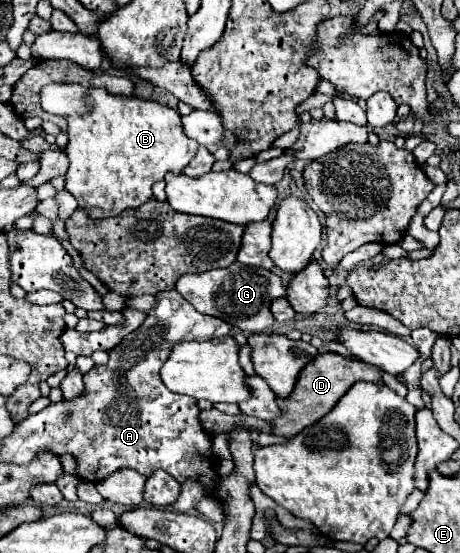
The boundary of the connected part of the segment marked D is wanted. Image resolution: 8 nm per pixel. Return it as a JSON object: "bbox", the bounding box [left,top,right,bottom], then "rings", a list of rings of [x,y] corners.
{"bbox":[271,352,383,438],"rings":[[[323,352],[323,354],[315,356],[301,370],[301,376],[297,378],[297,388],[293,388],[293,396],[277,398],[281,416],[271,422],[271,428],[273,428],[271,432],[275,436],[285,436],[285,438],[299,434],[303,428],[307,428],[309,424],[315,424],[321,416],[325,416],[357,380],[369,380],[375,384],[383,384],[381,374],[383,372],[379,368],[373,368],[371,364],[367,364],[363,360],[347,360],[347,358],[341,358],[339,354],[331,354],[331,352]]]}

